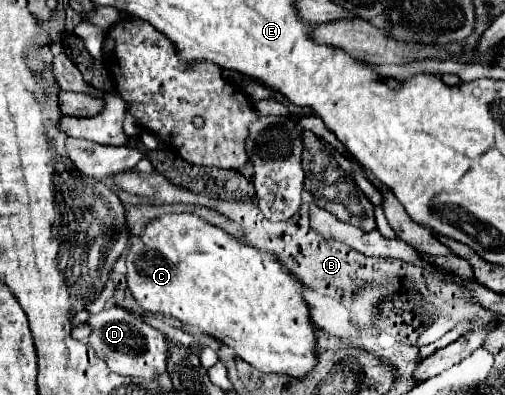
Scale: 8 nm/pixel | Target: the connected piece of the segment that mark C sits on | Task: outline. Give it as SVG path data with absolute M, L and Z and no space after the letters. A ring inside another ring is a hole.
M167 213L167 215L163 215L161 219L149 223L149 225L145 227L143 235L141 235L141 241L139 241L137 245L133 245L131 251L127 253L127 285L129 285L131 293L133 293L133 297L137 299L139 307L141 307L145 313L171 315L171 317L175 317L175 319L179 319L179 321L183 321L183 323L189 323L189 325L197 327L199 331L203 331L203 333L207 333L207 335L219 339L219 341L225 343L225 345L229 345L229 347L237 353L239 359L247 361L249 365L253 365L253 367L259 369L261 373L279 373L279 375L287 375L287 377L291 377L291 379L305 379L305 377L313 371L313 367L317 365L317 355L319 355L319 353L317 353L315 325L313 325L313 321L311 321L311 315L309 315L309 307L307 307L307 303L305 303L305 297L303 297L303 293L301 293L299 287L297 287L297 281L299 281L299 279L295 277L295 273L291 273L291 271L283 265L283 261L281 261L277 255L273 255L273 253L269 253L269 251L261 251L261 249L257 249L257 247L251 247L251 245L247 245L247 243L243 243L243 241L231 237L229 233L225 233L225 231L221 231L221 229L209 225L207 221L203 221L201 217L197 217L197 215L193 215L193 213Z

